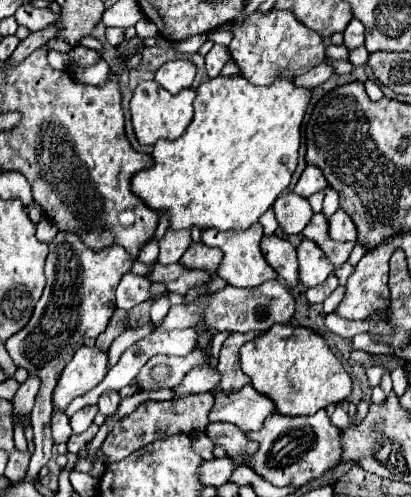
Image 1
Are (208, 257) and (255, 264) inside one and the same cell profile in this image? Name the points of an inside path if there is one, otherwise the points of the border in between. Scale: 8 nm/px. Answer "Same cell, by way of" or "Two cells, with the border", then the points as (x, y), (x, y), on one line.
Two cells, with the border (201, 241), (204, 244), (207, 244), (208, 246), (218, 247), (223, 252), (222, 261), (220, 262), (220, 265), (218, 266), (215, 275)

